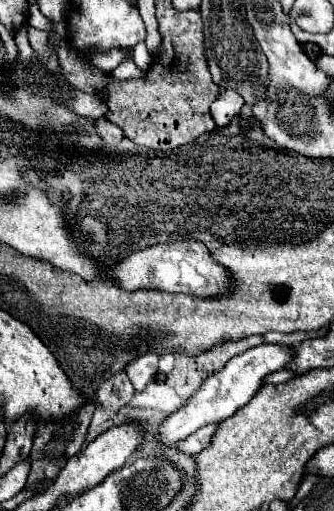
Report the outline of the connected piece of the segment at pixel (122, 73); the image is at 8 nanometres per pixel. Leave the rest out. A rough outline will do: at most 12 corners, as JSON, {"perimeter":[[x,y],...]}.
{"perimeter":[[123,61],[113,73],[115,81],[131,77],[145,79],[145,73],[133,63]]}

